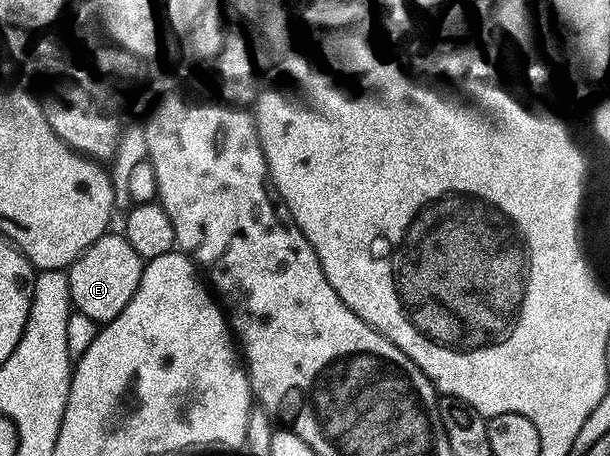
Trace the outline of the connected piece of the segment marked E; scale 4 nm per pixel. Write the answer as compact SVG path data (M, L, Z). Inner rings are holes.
M119 232L103 233L66 270L73 310L97 323L113 321L124 310L126 303L134 299L144 266L145 262Z

